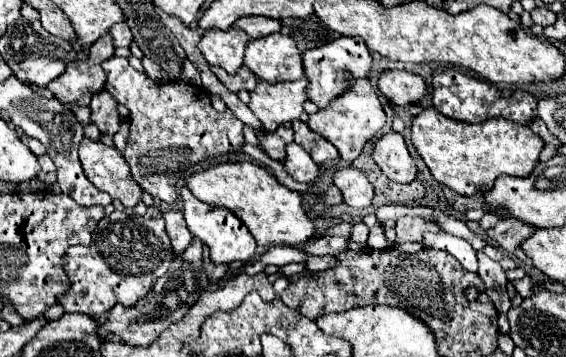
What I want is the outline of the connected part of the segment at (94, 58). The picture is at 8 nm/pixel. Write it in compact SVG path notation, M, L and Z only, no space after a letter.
M103 34L89 48L87 58L67 64L65 72L59 78L55 78L47 88L61 102L87 106L91 96L105 88L105 72L101 68L101 62L111 58L113 52L115 52L115 46L113 46L111 34Z

